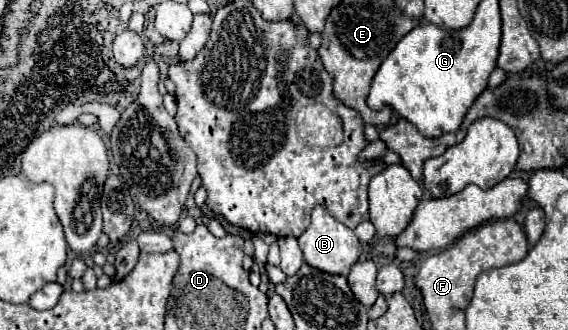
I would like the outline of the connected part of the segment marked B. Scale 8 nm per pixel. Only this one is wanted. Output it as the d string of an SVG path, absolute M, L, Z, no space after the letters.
M316 206L312 210L312 222L310 222L308 230L298 238L298 246L304 254L306 264L310 264L322 272L328 272L328 274L346 276L360 258L360 242L354 236L354 232L348 226L344 226L342 222L338 222L336 218L332 218L324 206Z

